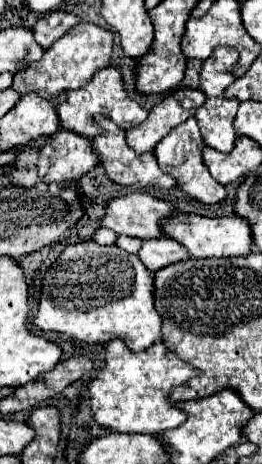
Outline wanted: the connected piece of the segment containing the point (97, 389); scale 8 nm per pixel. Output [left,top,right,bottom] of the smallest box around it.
[89,338,199,434]

